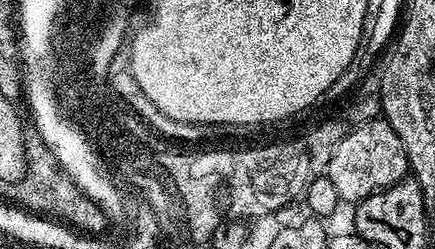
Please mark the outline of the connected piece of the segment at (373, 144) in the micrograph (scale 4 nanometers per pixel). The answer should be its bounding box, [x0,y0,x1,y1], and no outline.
[326,117,409,205]

